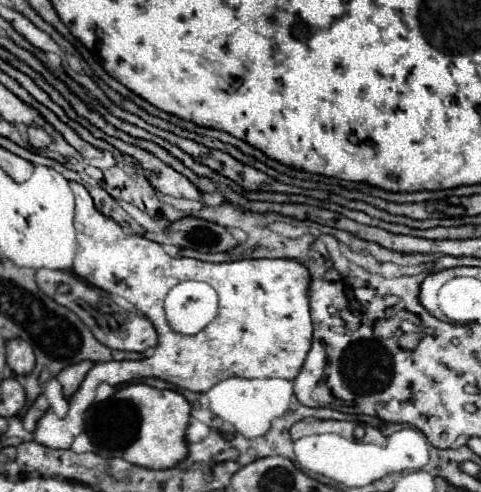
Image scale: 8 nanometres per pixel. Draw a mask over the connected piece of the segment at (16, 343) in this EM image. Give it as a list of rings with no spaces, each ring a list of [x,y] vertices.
[[[13,338],[7,340],[7,364],[13,370],[13,374],[29,374],[35,366],[35,354],[31,344],[27,344],[25,340]]]

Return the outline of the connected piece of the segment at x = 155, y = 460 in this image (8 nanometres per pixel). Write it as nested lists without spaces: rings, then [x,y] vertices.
[[[143,382],[121,386],[109,400],[93,404],[85,414],[85,432],[95,452],[103,458],[119,456],[143,468],[173,468],[187,456],[183,440],[187,420],[191,416],[189,402],[175,390],[157,390]]]

